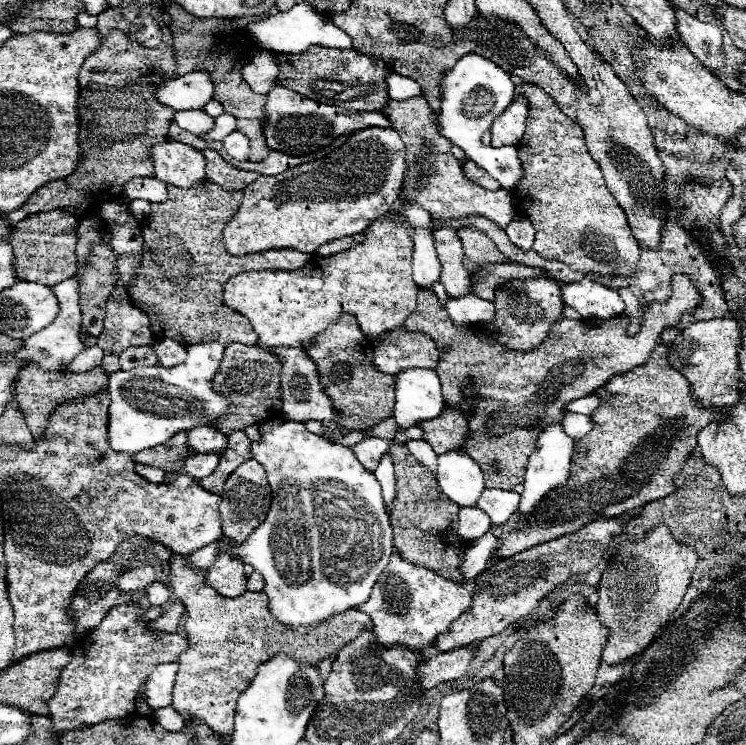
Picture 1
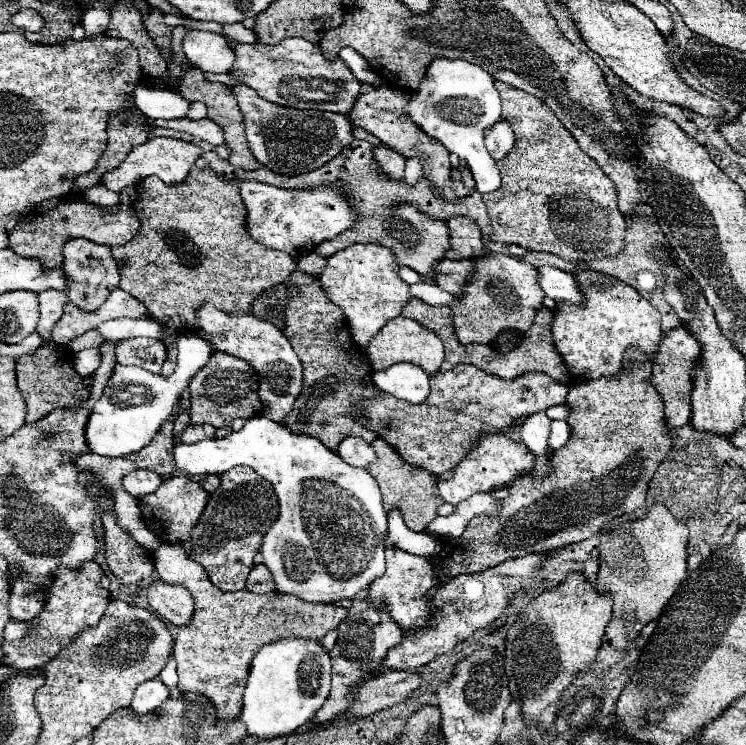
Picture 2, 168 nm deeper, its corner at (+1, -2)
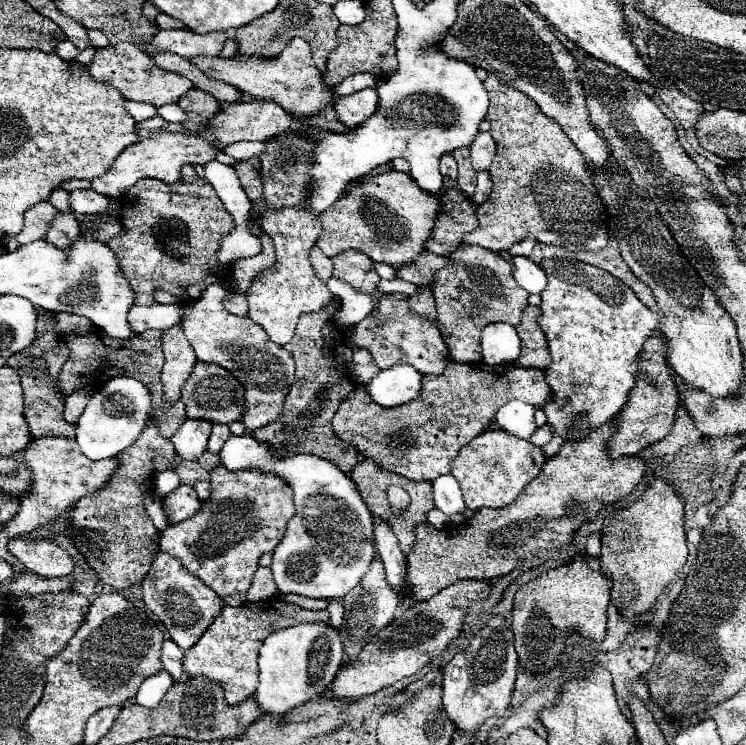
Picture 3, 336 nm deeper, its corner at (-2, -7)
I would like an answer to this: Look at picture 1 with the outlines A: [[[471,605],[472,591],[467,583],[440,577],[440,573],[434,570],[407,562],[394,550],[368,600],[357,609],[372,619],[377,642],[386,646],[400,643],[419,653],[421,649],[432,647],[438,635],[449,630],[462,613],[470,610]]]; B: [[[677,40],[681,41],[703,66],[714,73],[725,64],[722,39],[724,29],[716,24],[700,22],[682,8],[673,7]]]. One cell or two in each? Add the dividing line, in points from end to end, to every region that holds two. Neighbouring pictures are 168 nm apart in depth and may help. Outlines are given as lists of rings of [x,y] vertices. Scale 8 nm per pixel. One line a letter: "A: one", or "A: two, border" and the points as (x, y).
A: one
B: one

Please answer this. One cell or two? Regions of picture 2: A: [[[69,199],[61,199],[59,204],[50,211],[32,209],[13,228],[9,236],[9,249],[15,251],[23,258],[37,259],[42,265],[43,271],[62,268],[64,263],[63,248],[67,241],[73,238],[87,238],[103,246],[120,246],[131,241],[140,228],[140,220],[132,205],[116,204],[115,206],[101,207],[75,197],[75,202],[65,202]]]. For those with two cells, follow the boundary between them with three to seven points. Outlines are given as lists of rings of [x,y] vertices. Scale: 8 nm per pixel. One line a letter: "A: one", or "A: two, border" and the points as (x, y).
A: one

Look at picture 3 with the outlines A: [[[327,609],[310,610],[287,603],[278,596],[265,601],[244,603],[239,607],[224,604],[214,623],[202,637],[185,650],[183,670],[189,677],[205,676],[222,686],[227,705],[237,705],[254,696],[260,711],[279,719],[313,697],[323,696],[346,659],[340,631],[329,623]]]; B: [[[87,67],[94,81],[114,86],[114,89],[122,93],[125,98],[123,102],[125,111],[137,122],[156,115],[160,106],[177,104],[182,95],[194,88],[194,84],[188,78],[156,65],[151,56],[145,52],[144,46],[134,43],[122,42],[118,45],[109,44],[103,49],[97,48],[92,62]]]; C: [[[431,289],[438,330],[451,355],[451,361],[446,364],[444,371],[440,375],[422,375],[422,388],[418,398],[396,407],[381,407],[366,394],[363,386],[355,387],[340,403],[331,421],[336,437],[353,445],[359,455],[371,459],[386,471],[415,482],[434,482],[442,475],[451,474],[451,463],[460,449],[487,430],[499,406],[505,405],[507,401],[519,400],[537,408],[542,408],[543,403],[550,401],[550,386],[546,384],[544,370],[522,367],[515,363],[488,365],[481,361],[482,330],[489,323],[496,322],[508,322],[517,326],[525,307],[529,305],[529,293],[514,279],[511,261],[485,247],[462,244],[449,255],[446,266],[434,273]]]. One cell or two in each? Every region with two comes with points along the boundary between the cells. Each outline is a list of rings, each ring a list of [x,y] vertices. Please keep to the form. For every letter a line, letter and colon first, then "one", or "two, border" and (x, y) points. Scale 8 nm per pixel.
A: two, border (328, 622), (314, 620), (272, 632), (259, 646), (256, 658), (258, 682), (253, 695)
B: two, border (125, 99), (148, 102), (157, 107)
C: two, border (451, 360), (467, 363), (480, 361)

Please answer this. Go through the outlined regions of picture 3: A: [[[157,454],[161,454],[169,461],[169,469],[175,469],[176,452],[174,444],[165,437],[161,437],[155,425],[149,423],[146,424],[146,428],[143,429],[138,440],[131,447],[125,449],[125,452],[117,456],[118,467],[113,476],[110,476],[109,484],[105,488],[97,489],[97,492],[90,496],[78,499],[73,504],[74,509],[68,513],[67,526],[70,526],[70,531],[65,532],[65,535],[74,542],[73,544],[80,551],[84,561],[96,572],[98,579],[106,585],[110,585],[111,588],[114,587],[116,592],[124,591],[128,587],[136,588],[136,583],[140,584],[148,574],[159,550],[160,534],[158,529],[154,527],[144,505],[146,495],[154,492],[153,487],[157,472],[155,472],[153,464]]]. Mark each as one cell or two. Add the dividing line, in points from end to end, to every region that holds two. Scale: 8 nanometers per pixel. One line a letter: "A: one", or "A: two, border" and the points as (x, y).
A: one

